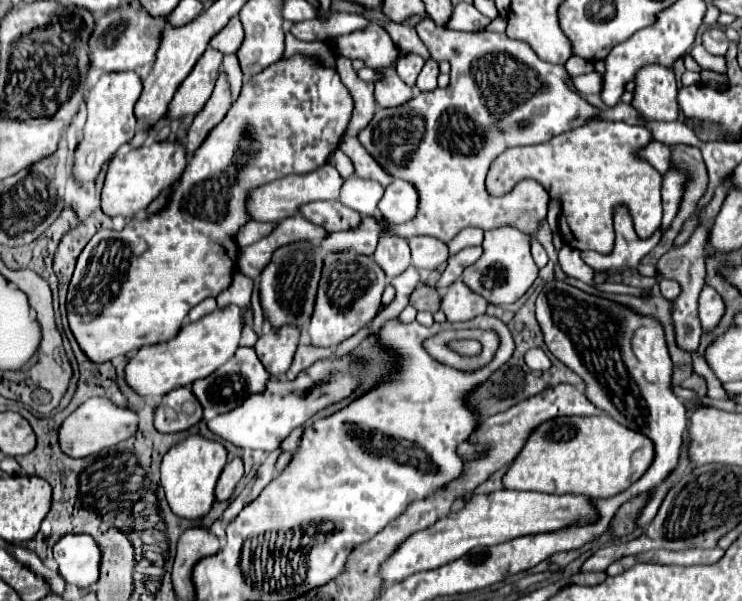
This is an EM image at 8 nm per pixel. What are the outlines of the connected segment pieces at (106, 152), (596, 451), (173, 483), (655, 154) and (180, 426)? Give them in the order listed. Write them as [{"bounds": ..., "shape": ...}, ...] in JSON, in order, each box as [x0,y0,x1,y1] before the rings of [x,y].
[{"bounds":[74,71,142,181],"shape":[[[134,71],[120,73],[104,73],[100,81],[90,91],[86,105],[90,107],[88,121],[84,127],[84,141],[78,145],[74,153],[74,175],[80,181],[96,179],[102,165],[114,157],[114,153],[134,137],[136,117],[132,113],[134,103],[138,101],[142,91],[142,81]]]},{"bounds":[504,415,652,499],"shape":[[[608,415],[598,417],[556,417],[532,433],[524,449],[504,475],[506,489],[564,495],[588,493],[604,499],[624,493],[636,483],[652,463],[652,441],[628,429]]]},{"bounds":[162,435,226,519],"shape":[[[190,435],[182,445],[172,447],[162,459],[162,487],[170,509],[182,519],[202,519],[212,509],[216,497],[214,487],[226,465],[226,449],[220,443]]]},{"bounds":[640,141,672,173],"shape":[[[652,141],[646,149],[640,151],[640,157],[648,159],[648,163],[652,163],[652,167],[656,167],[660,173],[668,173],[670,165],[672,165],[672,151],[668,145]]]},{"bounds":[154,389,202,433],"shape":[[[176,389],[156,409],[154,425],[160,433],[180,433],[202,421],[202,405],[190,389]]]}]

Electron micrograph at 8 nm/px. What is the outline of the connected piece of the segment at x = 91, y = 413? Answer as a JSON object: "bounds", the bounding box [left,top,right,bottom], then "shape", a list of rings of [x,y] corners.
{"bounds":[58,397,138,459],"shape":[[[94,397],[82,403],[70,417],[64,419],[64,423],[58,429],[58,443],[62,453],[66,453],[68,457],[74,459],[88,457],[102,451],[104,447],[112,447],[120,441],[126,441],[128,437],[132,437],[132,433],[136,433],[136,425],[138,425],[138,417],[132,411],[114,407],[108,399]]]}

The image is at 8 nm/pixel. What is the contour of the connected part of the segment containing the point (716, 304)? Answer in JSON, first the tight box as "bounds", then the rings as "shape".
{"bounds":[698,285,724,331],"shape":[[[704,285],[698,299],[698,315],[702,323],[702,331],[712,331],[718,327],[724,315],[724,301],[709,285]]]}

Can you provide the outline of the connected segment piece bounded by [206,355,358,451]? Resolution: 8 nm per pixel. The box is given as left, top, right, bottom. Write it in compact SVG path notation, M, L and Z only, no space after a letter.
M332 355L330 359L318 361L310 369L302 371L294 381L270 379L264 391L254 393L234 411L206 421L206 425L214 435L240 449L276 451L292 429L304 425L318 409L324 409L330 403L338 403L350 397L356 389L358 389L358 371L354 367L354 361L348 355L342 359L336 359L336 355Z

